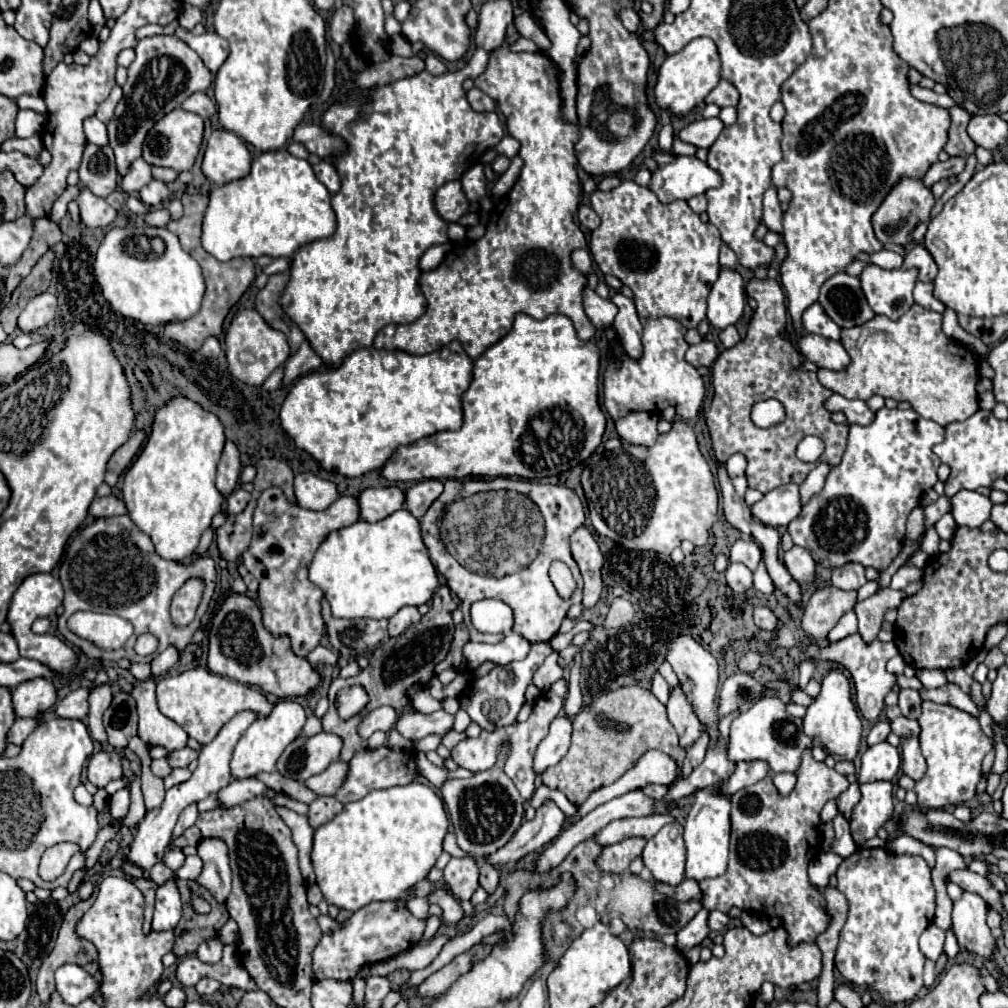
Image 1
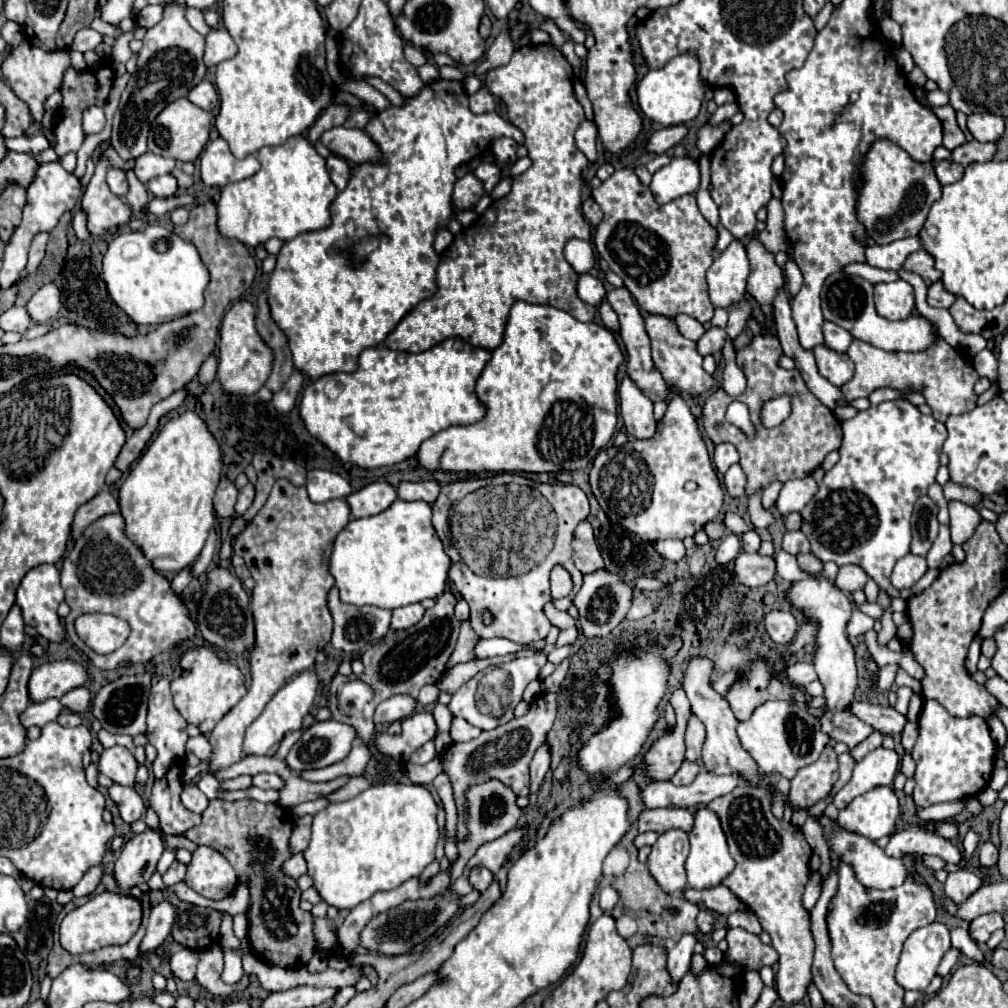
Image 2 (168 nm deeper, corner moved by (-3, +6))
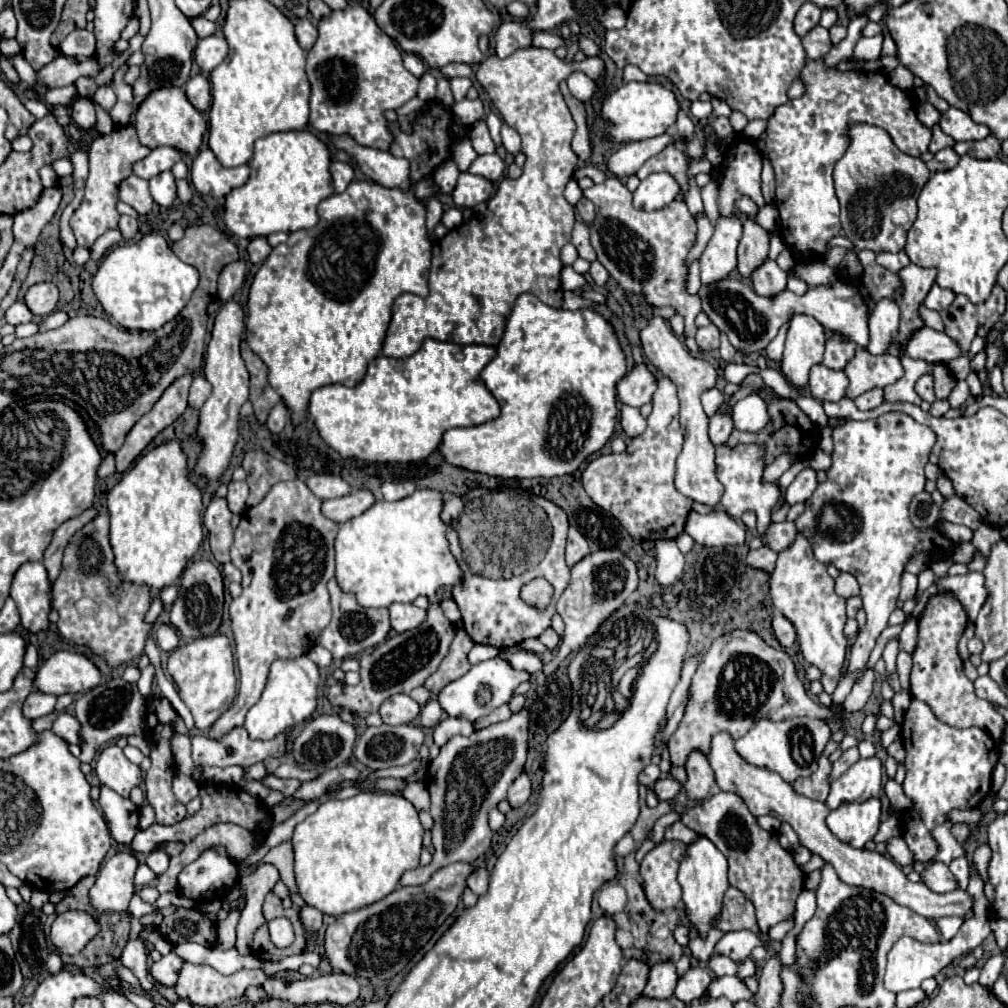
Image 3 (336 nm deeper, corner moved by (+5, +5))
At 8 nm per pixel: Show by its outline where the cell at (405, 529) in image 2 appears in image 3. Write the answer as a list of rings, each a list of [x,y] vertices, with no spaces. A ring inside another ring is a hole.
[[[415,490],[411,496],[387,502],[377,500],[367,512],[341,524],[335,538],[335,566],[337,584],[341,590],[355,594],[357,604],[365,608],[391,606],[393,602],[413,602],[417,596],[433,598],[441,586],[453,586],[461,578],[461,570],[449,552],[449,542],[445,538],[447,524],[441,522],[443,496],[437,490]]]

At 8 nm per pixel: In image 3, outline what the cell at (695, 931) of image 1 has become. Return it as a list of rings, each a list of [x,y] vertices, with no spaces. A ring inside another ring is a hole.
[[[671,960],[659,962],[651,968],[649,982],[647,982],[643,994],[649,998],[669,998],[675,992],[677,980],[679,980],[679,976],[675,970],[675,962],[671,962]]]

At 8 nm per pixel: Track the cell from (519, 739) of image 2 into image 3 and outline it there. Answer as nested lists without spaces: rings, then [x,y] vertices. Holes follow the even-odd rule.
[[[523,708],[521,712],[513,714],[509,720],[491,724],[491,726],[481,728],[481,730],[475,730],[467,738],[465,736],[453,736],[441,748],[439,756],[429,764],[427,776],[425,776],[425,784],[427,784],[429,794],[431,794],[431,816],[435,820],[435,826],[433,826],[435,854],[433,854],[433,860],[429,866],[423,866],[423,868],[419,866],[415,870],[407,870],[401,876],[399,886],[423,886],[437,870],[441,870],[441,866],[449,866],[453,862],[473,862],[481,854],[485,854],[485,850],[491,844],[491,830],[487,826],[487,812],[491,808],[495,808],[501,800],[507,798],[509,786],[523,772],[527,752],[529,752],[529,724],[531,724],[529,710]]]

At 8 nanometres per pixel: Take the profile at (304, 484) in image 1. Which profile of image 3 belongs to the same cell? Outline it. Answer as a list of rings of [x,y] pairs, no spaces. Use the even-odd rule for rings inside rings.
[[[315,474],[309,476],[305,480],[305,484],[309,486],[309,490],[321,498],[321,500],[329,500],[329,498],[337,498],[337,496],[345,496],[349,494],[349,484],[339,478],[339,476],[331,476],[331,474]]]

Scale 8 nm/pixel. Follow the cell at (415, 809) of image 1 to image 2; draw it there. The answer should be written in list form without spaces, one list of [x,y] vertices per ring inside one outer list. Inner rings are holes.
[[[415,783],[373,785],[349,801],[331,803],[313,817],[311,843],[303,853],[313,887],[329,905],[351,911],[377,891],[391,891],[407,879],[419,877],[423,869],[435,859],[435,845],[439,841],[439,825],[435,817],[437,801],[423,785]]]

